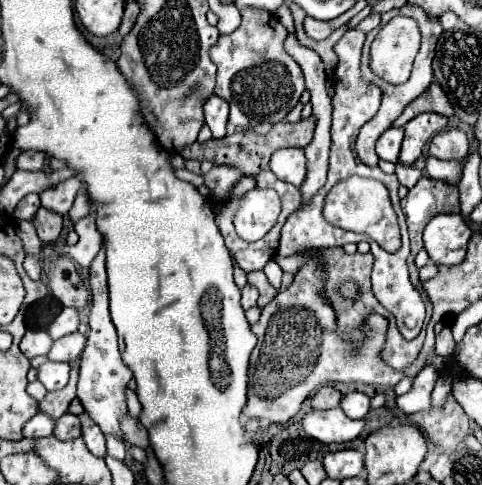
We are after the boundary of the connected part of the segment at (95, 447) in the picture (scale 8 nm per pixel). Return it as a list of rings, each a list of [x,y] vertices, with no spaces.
[[[82,414],[82,438],[94,456],[98,456],[98,458],[106,456],[106,438],[104,438],[102,430],[96,426],[96,422],[92,422],[92,418],[88,418],[88,414]]]

